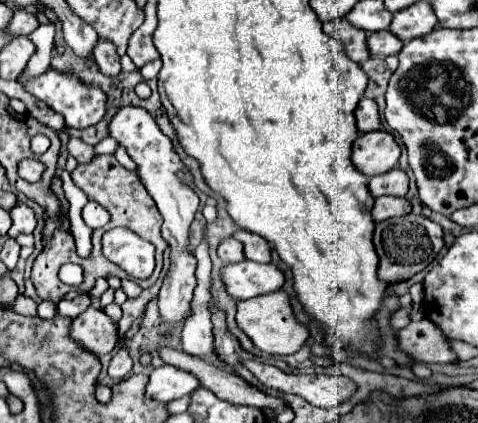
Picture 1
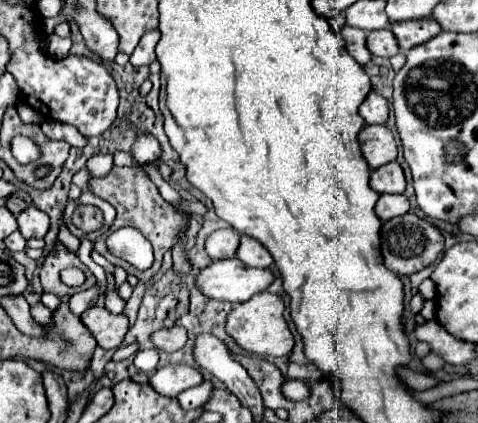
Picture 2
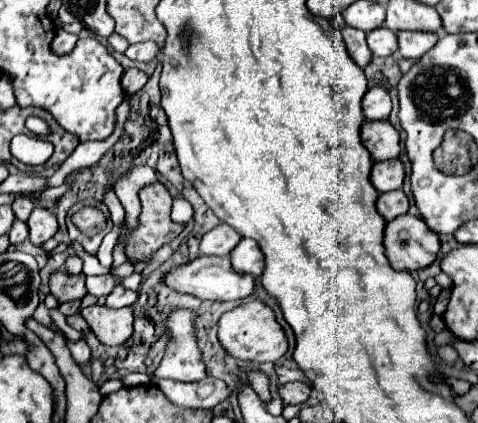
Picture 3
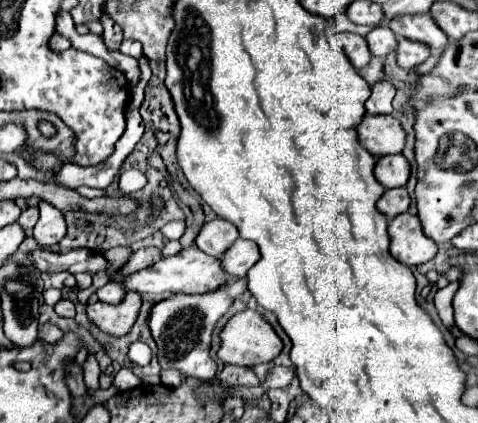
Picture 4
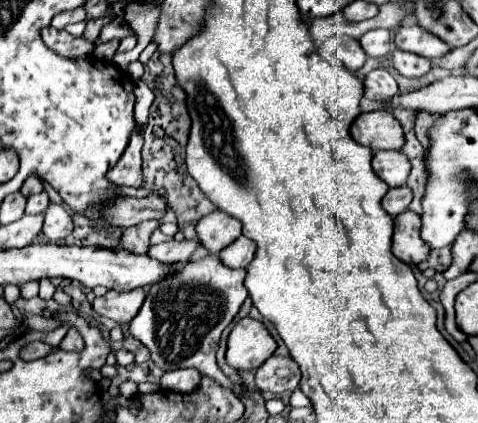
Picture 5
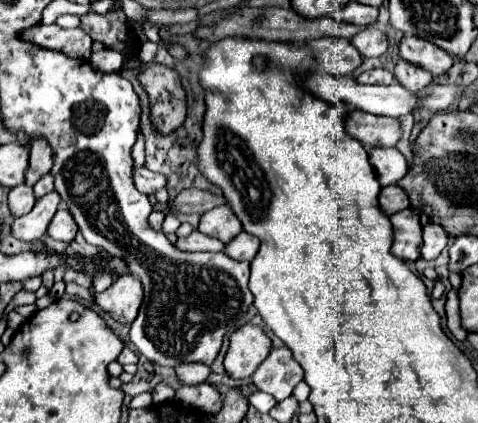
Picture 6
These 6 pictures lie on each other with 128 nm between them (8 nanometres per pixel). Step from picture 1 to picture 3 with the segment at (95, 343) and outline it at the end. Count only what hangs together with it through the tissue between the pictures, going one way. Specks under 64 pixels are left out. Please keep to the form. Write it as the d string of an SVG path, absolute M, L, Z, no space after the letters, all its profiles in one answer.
M94 304L94 306L82 308L80 314L88 322L96 338L106 346L120 346L132 336L134 316L130 306L114 310L102 304Z

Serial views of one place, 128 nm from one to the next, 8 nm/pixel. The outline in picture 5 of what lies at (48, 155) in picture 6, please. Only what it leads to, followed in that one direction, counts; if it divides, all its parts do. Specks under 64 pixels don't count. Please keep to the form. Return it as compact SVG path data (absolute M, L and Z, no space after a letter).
M28 176L28 178L24 180L24 184L22 184L20 192L22 192L26 198L28 198L28 196L32 196L32 194L42 192L42 182L40 182L40 178L38 178L38 176Z

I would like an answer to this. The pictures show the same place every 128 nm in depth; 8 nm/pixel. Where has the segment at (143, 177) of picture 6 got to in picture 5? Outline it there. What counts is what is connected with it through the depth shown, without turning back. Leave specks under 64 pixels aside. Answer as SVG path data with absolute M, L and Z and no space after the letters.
M134 126L130 142L124 150L124 154L120 156L120 162L108 170L106 178L112 184L126 184L126 186L134 186L140 188L142 186L142 172L140 172L140 150L142 150L142 130L140 126Z

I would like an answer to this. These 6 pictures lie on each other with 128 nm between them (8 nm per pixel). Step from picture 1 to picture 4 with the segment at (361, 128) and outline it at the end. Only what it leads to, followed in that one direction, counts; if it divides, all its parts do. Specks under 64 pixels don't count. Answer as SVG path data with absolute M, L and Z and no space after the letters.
M378 82L372 86L372 96L366 102L368 114L392 114L392 98L396 88L388 82Z

